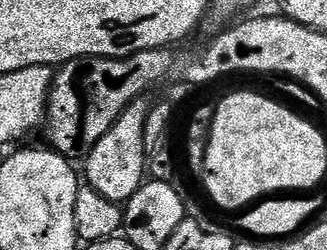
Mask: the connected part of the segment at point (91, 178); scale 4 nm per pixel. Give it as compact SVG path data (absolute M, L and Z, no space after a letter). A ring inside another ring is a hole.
M147 97L134 99L124 109L122 116L118 116L118 120L110 128L110 132L106 132L106 136L102 136L102 140L98 140L98 144L94 144L94 148L86 156L85 162L88 163L85 164L84 170L82 166L83 177L86 179L87 185L102 192L102 196L106 196L106 200L126 204L134 196L134 192L138 192L138 188L143 186L146 181L144 129L150 109L148 101Z

